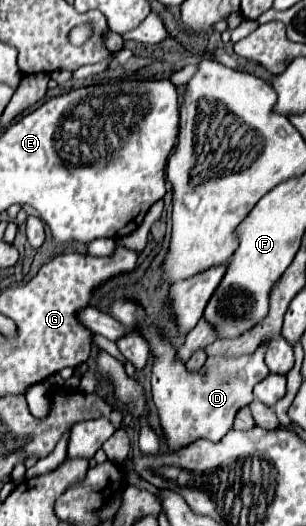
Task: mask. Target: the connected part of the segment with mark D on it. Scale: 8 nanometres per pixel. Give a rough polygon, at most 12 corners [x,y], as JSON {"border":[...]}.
{"border":[[140,325],[164,441],[218,443],[270,373],[264,347],[188,371],[160,329]]}

